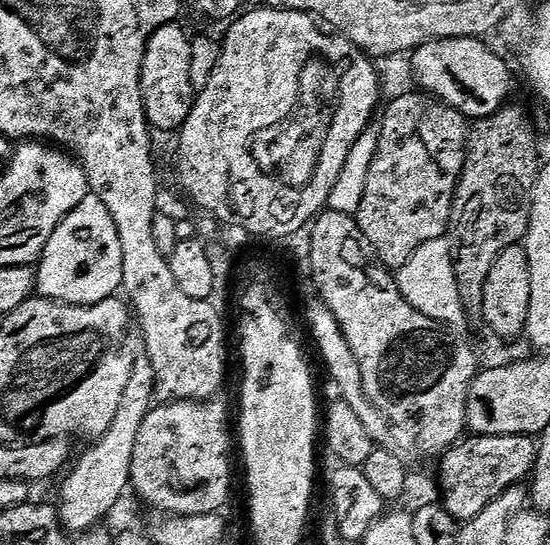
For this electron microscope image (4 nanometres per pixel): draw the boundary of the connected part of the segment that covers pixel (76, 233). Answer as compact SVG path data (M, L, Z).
M90 194L51 233L51 241L47 241L35 267L36 294L57 303L89 307L114 298L121 291L122 281L123 248L119 246L119 229L115 229L107 205Z

